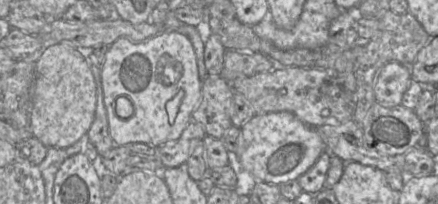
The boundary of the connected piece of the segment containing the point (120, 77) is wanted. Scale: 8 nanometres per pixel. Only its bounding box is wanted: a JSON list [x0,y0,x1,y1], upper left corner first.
[101,31,202,147]

